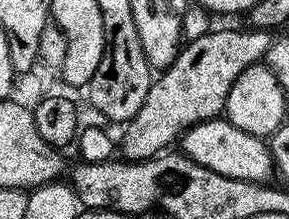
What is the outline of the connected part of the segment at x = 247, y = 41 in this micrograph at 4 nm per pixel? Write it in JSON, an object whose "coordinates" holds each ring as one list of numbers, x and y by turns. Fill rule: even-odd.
{"coordinates":[[216,28,201,38,187,41,181,47,179,55,176,56,171,66,153,81,145,101,142,102,141,109,125,125,121,155,133,163,151,159,167,151,170,144,175,145,186,129,202,121,217,119,223,113,234,79,250,65,263,61,266,50,272,45,273,39,273,33,267,29,218,30]]}

